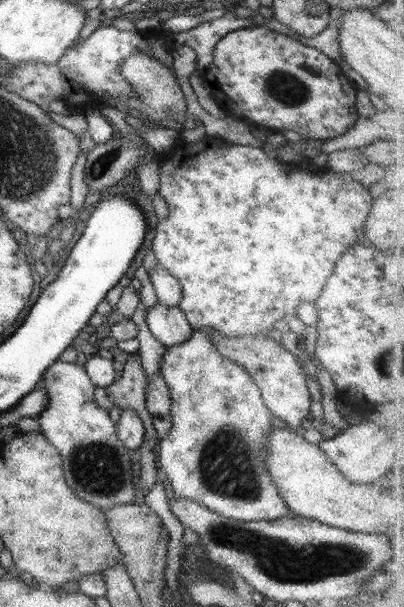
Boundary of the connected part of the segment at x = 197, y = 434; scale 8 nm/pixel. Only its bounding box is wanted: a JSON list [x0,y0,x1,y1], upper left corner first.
[155,329,291,522]

